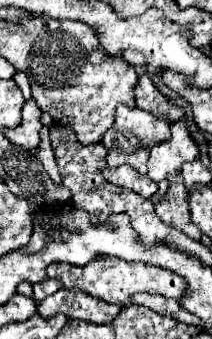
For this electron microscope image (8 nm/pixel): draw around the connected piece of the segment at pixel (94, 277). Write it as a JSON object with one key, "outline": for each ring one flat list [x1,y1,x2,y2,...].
{"outline":[[96,258,88,266,72,266,72,264,52,264,48,266,48,276,62,282,64,288,80,288,86,294,92,294,94,298,102,298,104,302,120,302,124,308,132,304,132,294,136,292,148,292,148,294,160,294,164,298,180,300,180,296,186,290,186,280,180,278,174,272,168,272,164,268,156,268,142,262,126,262,120,258]]}

